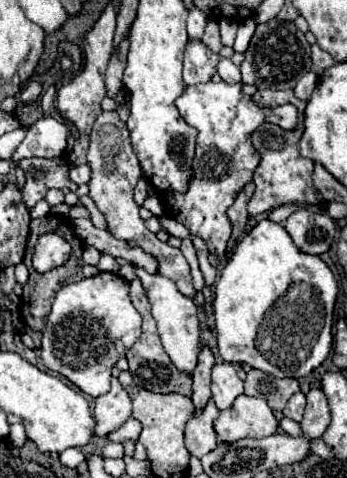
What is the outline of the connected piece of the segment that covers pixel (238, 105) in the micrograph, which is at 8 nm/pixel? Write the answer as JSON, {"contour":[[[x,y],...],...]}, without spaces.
{"contour":[[[209,81],[203,85],[187,87],[185,93],[175,101],[183,119],[191,127],[199,129],[199,135],[193,161],[193,183],[189,183],[189,191],[185,195],[169,195],[165,201],[167,215],[183,223],[193,235],[205,239],[213,255],[225,253],[227,241],[231,237],[227,209],[233,205],[237,193],[253,181],[253,171],[261,159],[251,143],[251,133],[263,123],[273,123],[281,129],[297,127],[297,109],[291,103],[263,107],[255,103],[251,95],[243,95],[241,89],[243,83],[229,85],[225,81]]]}

